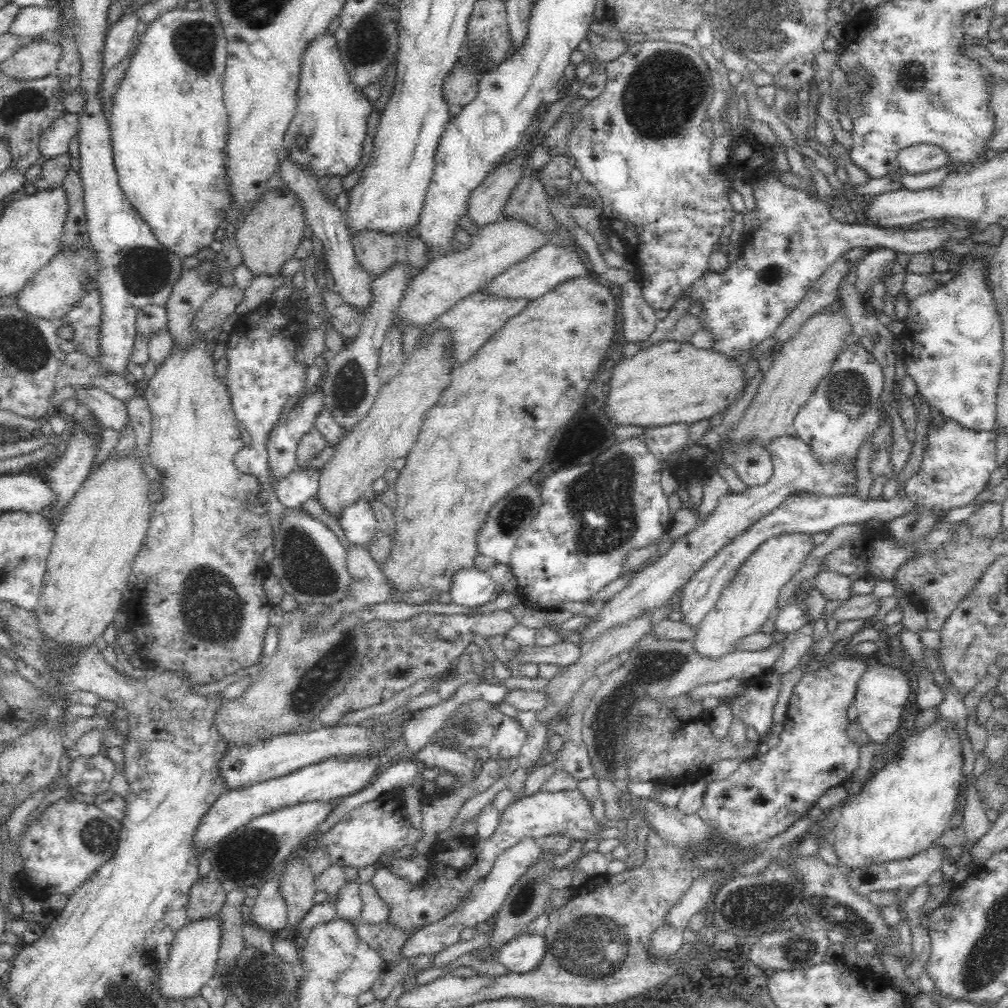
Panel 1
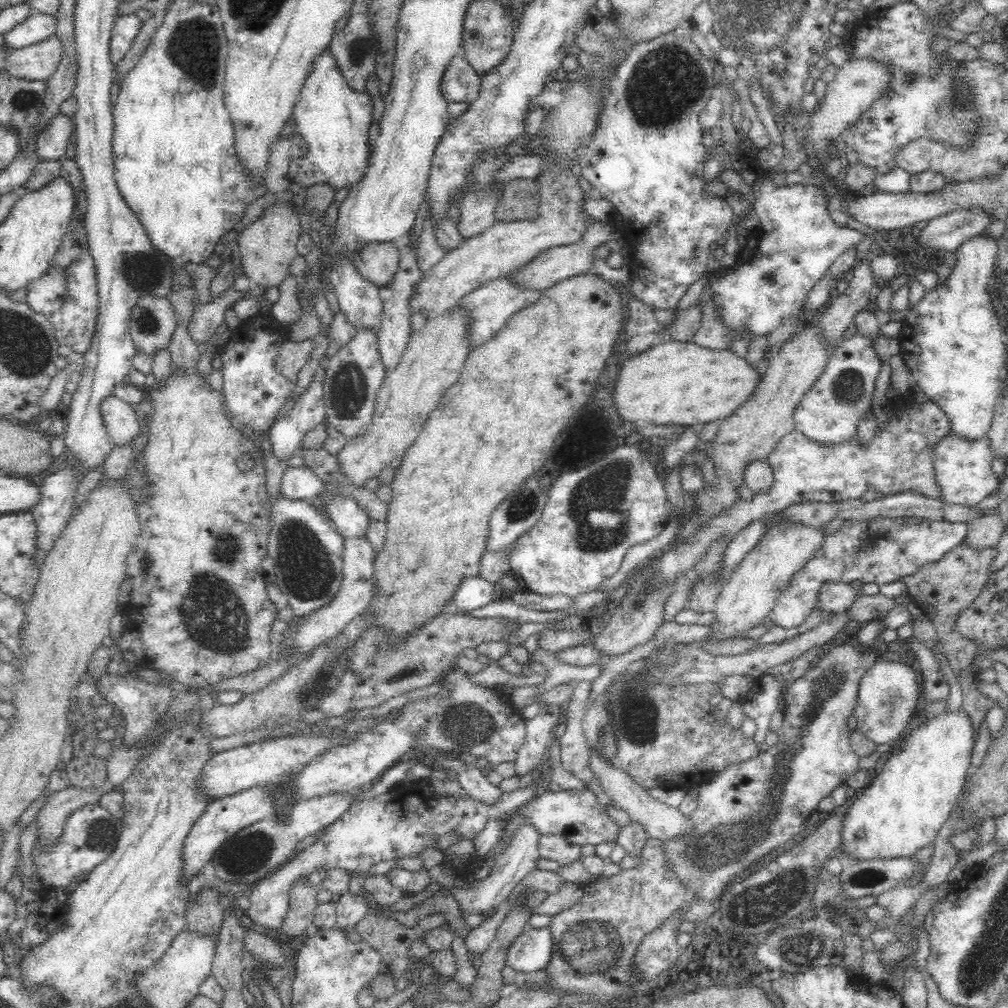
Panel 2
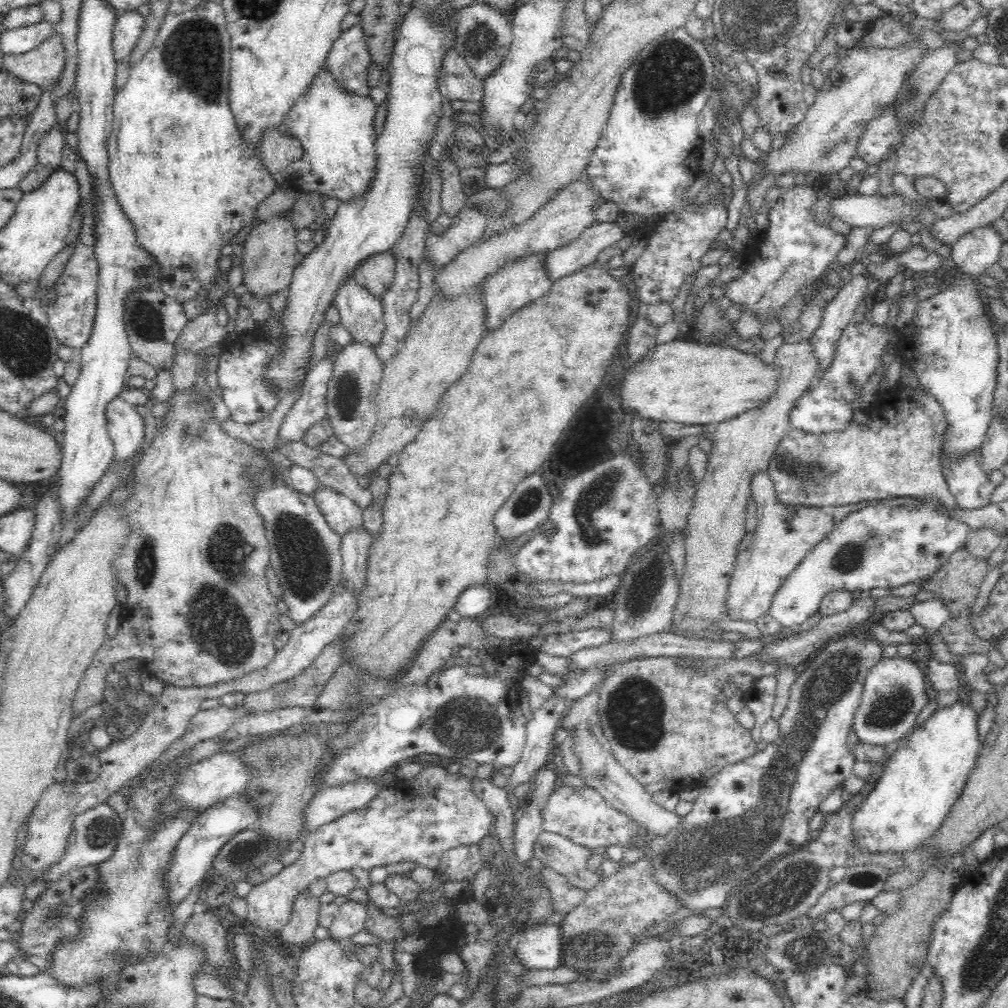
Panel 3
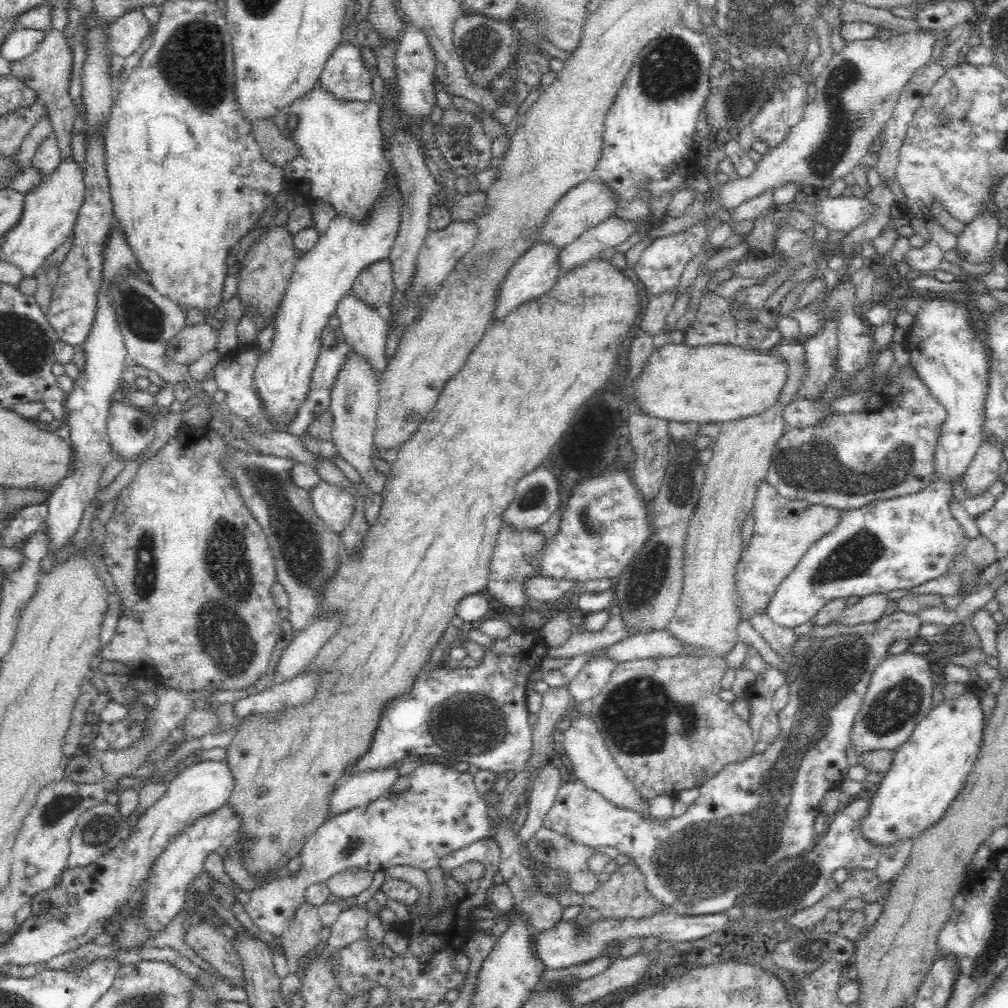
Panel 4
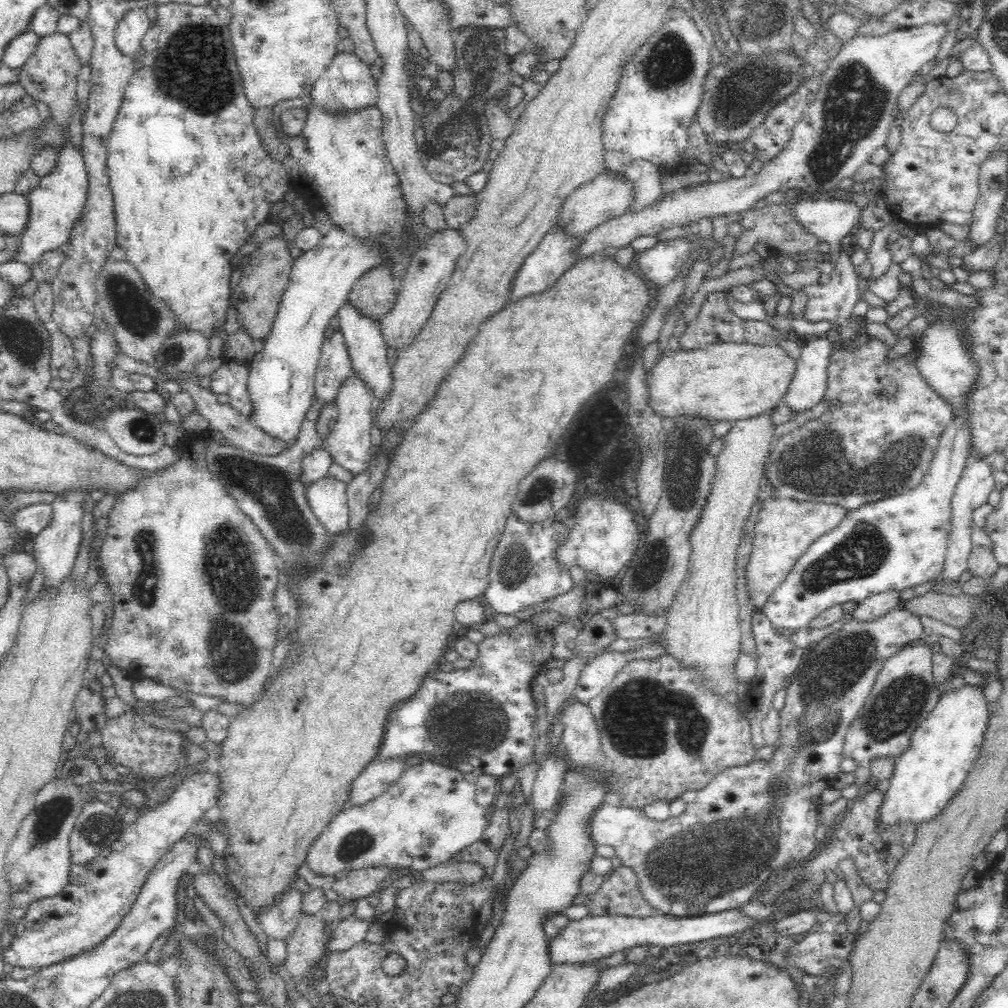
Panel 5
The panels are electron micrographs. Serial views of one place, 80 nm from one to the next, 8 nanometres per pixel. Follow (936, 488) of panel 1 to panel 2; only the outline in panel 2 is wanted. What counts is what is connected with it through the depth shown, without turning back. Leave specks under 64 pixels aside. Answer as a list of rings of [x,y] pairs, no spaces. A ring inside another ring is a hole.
[[[944,434],[934,442],[934,485],[938,485],[938,499],[944,503],[962,505],[965,507],[974,506],[976,502],[984,500],[990,492],[999,486],[999,480],[992,471],[992,460],[995,454],[990,439],[987,436],[978,438],[972,442],[969,438],[960,438],[957,434]]]

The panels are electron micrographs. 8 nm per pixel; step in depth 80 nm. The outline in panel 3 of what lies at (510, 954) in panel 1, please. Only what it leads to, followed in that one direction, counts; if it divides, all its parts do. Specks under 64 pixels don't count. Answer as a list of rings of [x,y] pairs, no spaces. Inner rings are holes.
[[[556,924],[524,926],[516,934],[514,959],[528,970],[552,970],[569,956]]]

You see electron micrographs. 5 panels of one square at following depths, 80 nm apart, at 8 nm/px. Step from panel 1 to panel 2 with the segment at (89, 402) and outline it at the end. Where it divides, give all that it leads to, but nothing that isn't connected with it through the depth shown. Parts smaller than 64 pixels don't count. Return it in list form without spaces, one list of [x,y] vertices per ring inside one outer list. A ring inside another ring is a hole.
[[[114,395],[104,396],[98,407],[100,407],[102,420],[114,445],[128,444],[132,442],[132,438],[135,439],[138,436],[140,425],[134,415],[134,409],[127,402]]]

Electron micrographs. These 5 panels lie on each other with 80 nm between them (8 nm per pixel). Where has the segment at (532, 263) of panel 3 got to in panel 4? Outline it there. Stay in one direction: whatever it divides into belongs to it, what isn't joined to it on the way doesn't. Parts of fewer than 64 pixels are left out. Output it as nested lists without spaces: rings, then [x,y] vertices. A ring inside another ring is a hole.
[[[538,243],[532,245],[522,256],[514,260],[506,276],[500,280],[496,288],[496,298],[494,298],[494,318],[493,321],[501,321],[508,316],[512,310],[526,301],[541,297],[552,287],[553,283],[562,275],[558,269],[559,248],[548,243]]]

